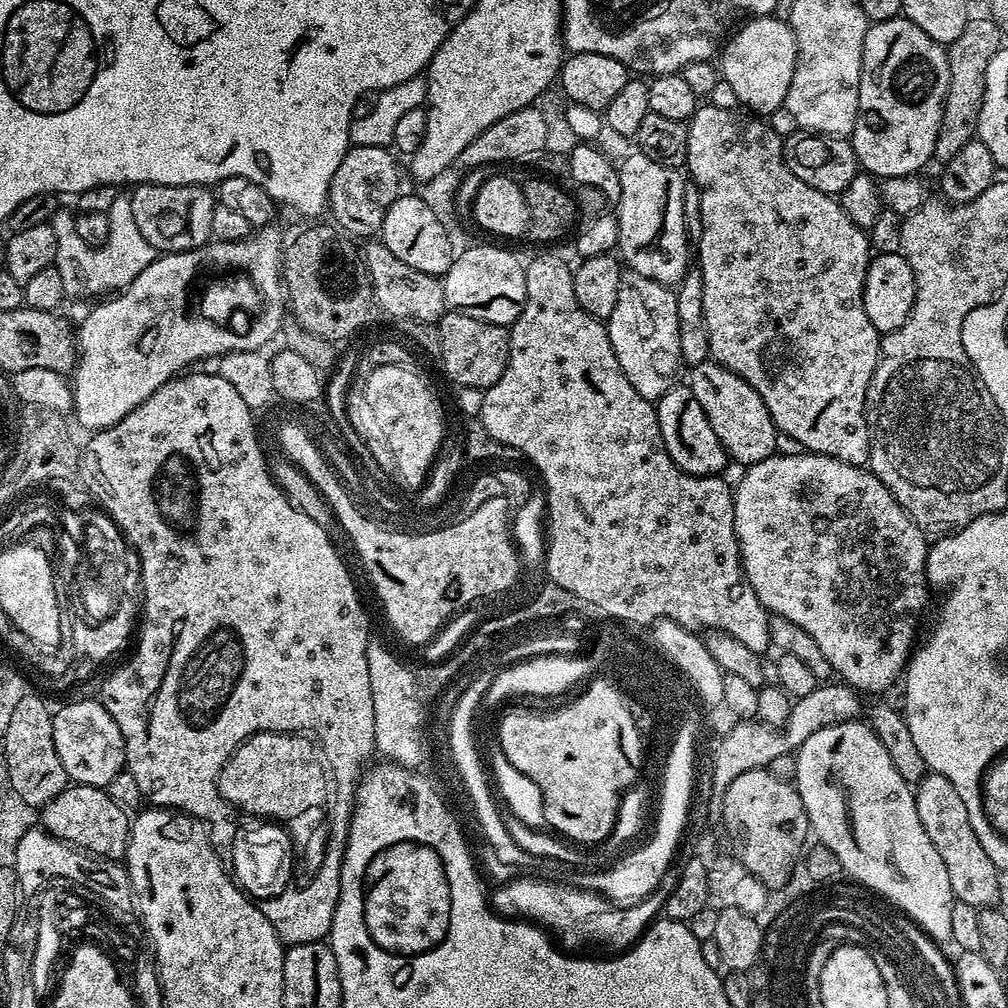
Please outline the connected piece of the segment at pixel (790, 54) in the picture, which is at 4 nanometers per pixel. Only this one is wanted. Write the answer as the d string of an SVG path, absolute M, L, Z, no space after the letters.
M771 15L752 18L749 24L723 45L718 56L718 72L728 83L728 88L756 114L767 114L784 107L784 99L790 90L790 78L794 78L796 65L796 39L791 27L783 19Z

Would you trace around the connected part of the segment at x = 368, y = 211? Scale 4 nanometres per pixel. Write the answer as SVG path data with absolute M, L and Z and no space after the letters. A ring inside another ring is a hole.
M352 146L342 162L338 162L338 170L334 170L334 178L328 187L326 208L329 213L332 211L331 219L341 233L352 238L372 238L383 229L386 210L390 210L402 192L395 158L387 147Z

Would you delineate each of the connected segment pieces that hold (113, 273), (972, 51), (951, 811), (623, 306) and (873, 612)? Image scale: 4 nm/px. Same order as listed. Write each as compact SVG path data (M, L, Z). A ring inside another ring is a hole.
M117 195L112 208L107 212L110 222L107 240L99 246L83 242L77 232L75 215L64 210L62 206L57 207L50 221L57 243L53 265L60 274L67 297L96 296L99 292L122 290L156 260L156 248L150 245L143 237L142 230L139 230L131 209L131 200L129 195Z
M991 18L983 19L969 19L966 30L962 30L962 34L958 34L958 38L954 38L954 42L947 45L946 48L948 53L948 93L944 99L944 109L938 126L938 138L934 142L932 151L933 157L940 162L954 158L954 154L958 154L958 150L962 150L962 146L966 146L966 142L970 142L977 135L980 126L980 111L986 90L986 70L990 66L990 58L994 58L996 51L1002 47L1002 40L1000 40L1002 33L999 26Z
M935 774L925 775L914 788L914 799L918 818L930 842L942 854L942 862L946 862L946 874L950 874L953 897L960 898L963 892L972 892L980 896L985 892L992 896L996 892L995 880L998 873L994 862L990 862L990 857L986 855L986 850L982 850L982 842L974 834L974 826L970 826L970 814L966 814L966 806L962 803L962 798L958 798L958 792L946 778ZM968 876L972 876L973 884L968 881Z
M629 271L616 295L616 309L613 310L607 321L606 336L610 341L610 348L616 351L615 367L631 388L644 399L653 402L659 401L660 397L665 392L670 391L677 383L676 371L682 368L680 343L678 342L679 333L680 323L676 313L676 292L669 285L658 284L638 275L637 272Z
M792 450L789 456L769 454L764 460L747 469L740 480L740 485L732 492L732 533L740 547L738 564L742 569L743 579L752 587L756 600L764 608L769 608L773 617L788 620L794 627L801 628L818 646L818 650L828 660L833 673L849 689L860 692L884 692L892 683L901 679L913 651L912 635L916 632L916 612L924 608L926 589L926 565L928 563L929 541L924 541L921 525L906 511L903 504L896 501L888 485L880 481L875 471L864 466L846 464L832 456L822 456L818 452Z

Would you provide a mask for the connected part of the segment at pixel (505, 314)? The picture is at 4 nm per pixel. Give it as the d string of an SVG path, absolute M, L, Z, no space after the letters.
M468 248L464 253L457 255L450 267L444 271L440 283L443 307L455 310L461 316L481 320L484 324L497 326L511 326L520 317L521 307L526 299L524 294L525 273L500 248Z

